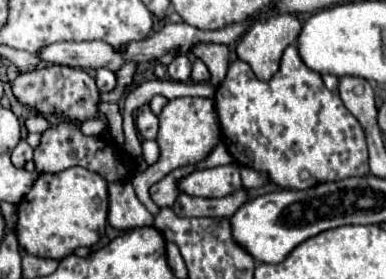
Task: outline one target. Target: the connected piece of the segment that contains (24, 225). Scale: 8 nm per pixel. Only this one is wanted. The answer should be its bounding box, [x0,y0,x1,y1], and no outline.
[19,167,107,259]

